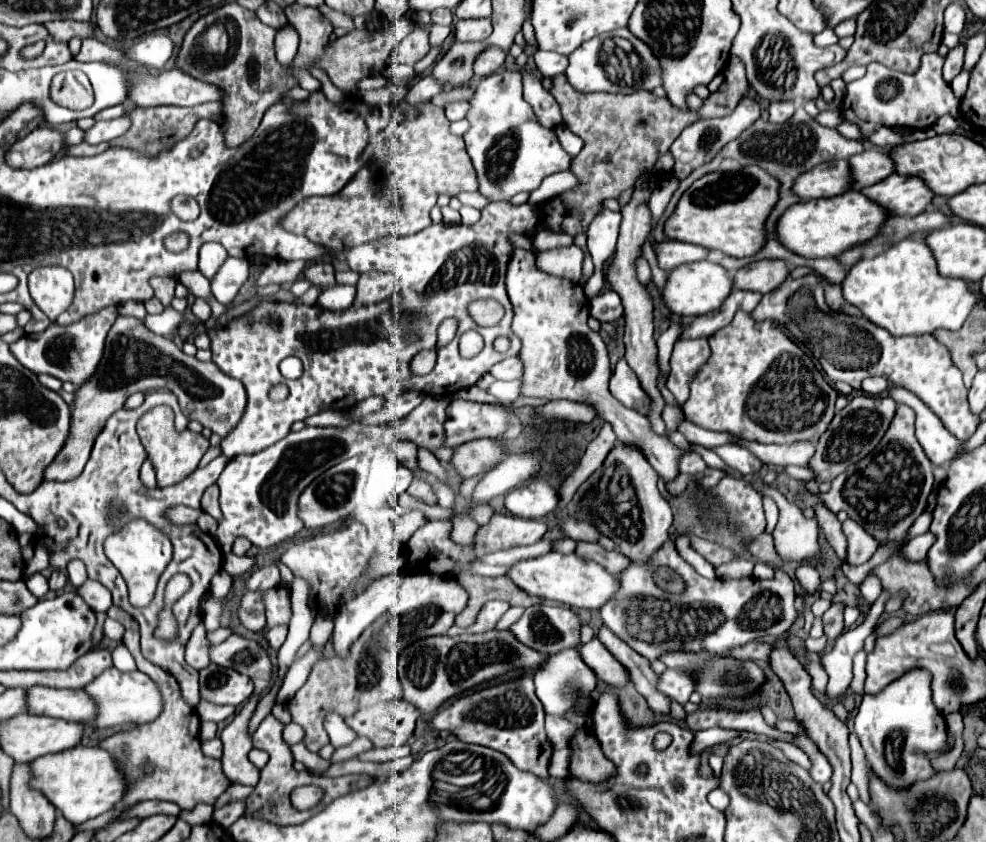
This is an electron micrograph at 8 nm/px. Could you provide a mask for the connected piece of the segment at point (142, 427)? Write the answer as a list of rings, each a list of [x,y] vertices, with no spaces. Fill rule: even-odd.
[[[158,406],[158,408],[148,410],[138,420],[138,434],[140,434],[140,440],[146,448],[146,452],[148,452],[148,458],[154,464],[156,480],[158,480],[160,488],[178,484],[186,476],[190,476],[198,468],[202,456],[206,454],[206,450],[210,446],[210,442],[202,434],[196,434],[196,432],[190,432],[190,430],[176,432],[174,430],[174,412],[168,406]]]

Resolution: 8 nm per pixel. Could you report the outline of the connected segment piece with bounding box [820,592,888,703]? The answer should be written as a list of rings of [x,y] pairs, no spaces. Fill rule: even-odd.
[[[882,592],[882,596],[874,602],[870,612],[866,614],[864,622],[856,628],[840,635],[834,642],[833,649],[820,656],[822,666],[826,668],[828,683],[825,693],[827,702],[840,702],[844,698],[844,690],[850,686],[853,678],[852,658],[854,654],[864,647],[864,642],[872,630],[878,624],[880,614],[884,612],[884,602],[888,600],[888,594]]]

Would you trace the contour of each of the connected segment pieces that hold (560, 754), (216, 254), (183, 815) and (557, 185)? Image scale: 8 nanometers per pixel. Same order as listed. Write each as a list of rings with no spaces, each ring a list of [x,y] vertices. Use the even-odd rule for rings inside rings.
[[[570,748],[554,750],[552,760],[550,760],[550,776],[554,776],[554,778],[566,778],[568,772],[570,772],[568,766],[570,766]]]
[[[206,242],[202,248],[200,248],[200,264],[198,264],[198,270],[206,276],[206,278],[212,278],[218,268],[222,266],[222,262],[228,258],[226,250],[216,244],[216,242]]]
[[[196,806],[196,810],[180,810],[180,820],[188,822],[190,826],[194,824],[206,824],[212,820],[214,806]]]
[[[568,170],[566,172],[556,172],[556,174],[544,178],[544,182],[530,194],[528,202],[536,206],[536,204],[540,204],[544,200],[550,200],[550,198],[558,196],[560,192],[566,192],[566,190],[576,188],[576,186],[578,186],[578,180],[572,172],[568,172]]]

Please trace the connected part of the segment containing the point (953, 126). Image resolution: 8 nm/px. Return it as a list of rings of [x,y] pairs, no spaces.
[[[942,116],[936,124],[934,124],[934,132],[936,134],[952,134],[952,132],[956,132],[958,130],[958,122],[956,122],[956,118],[950,118],[950,116]]]

